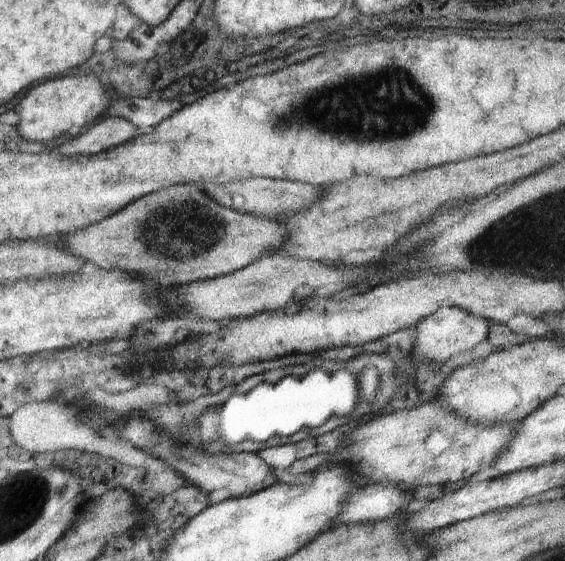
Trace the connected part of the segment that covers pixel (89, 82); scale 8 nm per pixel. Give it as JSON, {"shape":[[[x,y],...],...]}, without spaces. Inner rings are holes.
{"shape":[[[96,74],[46,80],[44,84],[32,88],[32,92],[26,92],[21,102],[16,105],[14,112],[18,112],[20,116],[16,132],[18,136],[30,142],[52,143],[58,136],[68,134],[72,128],[92,124],[98,116],[106,113],[108,104],[113,98],[110,88]]]}

